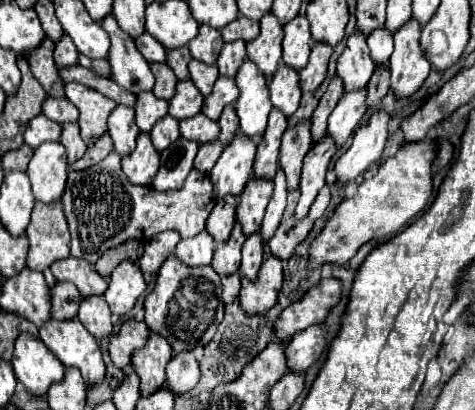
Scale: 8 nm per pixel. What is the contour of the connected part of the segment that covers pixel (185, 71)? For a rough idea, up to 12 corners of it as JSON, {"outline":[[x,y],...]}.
{"outline":[[187,46],[171,50],[167,64],[179,80],[189,80],[191,52]]}

